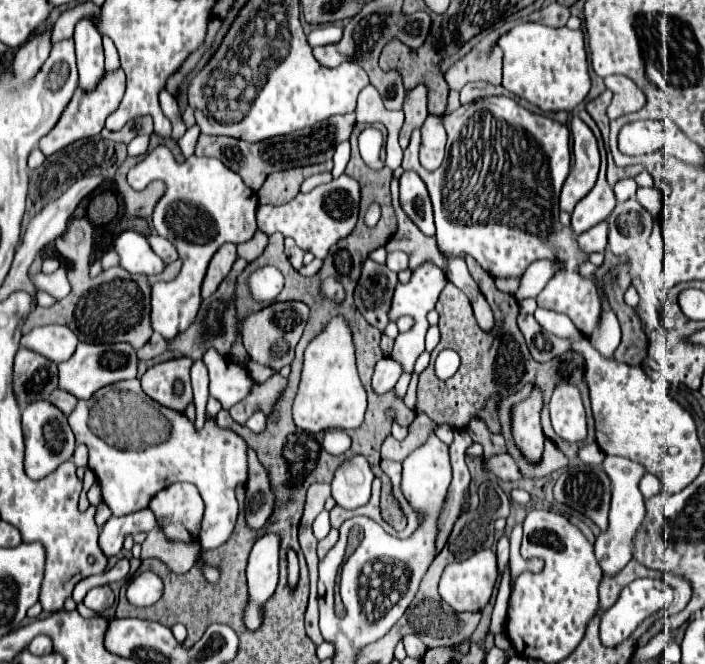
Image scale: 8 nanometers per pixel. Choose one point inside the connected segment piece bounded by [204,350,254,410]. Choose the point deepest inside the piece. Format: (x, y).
(229, 382)

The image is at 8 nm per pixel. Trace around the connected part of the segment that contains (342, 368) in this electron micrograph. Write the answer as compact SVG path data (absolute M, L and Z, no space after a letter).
M336 316L330 320L324 332L308 344L304 352L304 368L292 406L294 424L310 434L318 434L330 428L354 430L364 422L364 412L366 390L358 378L350 326L344 316Z

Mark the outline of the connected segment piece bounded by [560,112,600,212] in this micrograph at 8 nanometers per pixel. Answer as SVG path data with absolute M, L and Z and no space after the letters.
M576 112L570 118L570 134L574 164L560 192L560 210L564 212L572 212L580 198L592 190L600 168L600 152L596 138L592 130L578 118Z

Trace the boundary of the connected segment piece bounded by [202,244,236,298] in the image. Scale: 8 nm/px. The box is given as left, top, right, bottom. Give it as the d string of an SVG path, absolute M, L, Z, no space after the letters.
M224 244L218 248L218 252L212 256L208 264L208 270L202 282L202 298L208 298L210 294L214 294L218 284L230 272L234 260L236 260L236 244Z

